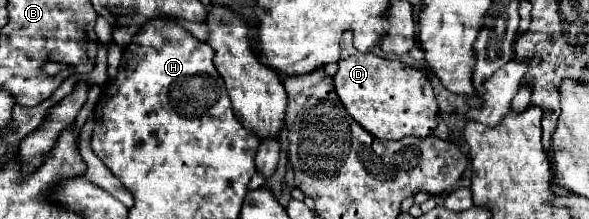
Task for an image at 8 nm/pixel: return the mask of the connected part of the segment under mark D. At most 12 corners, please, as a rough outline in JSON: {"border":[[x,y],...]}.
{"border":[[348,31],[334,87],[378,139],[432,135],[420,69],[358,53]]}

